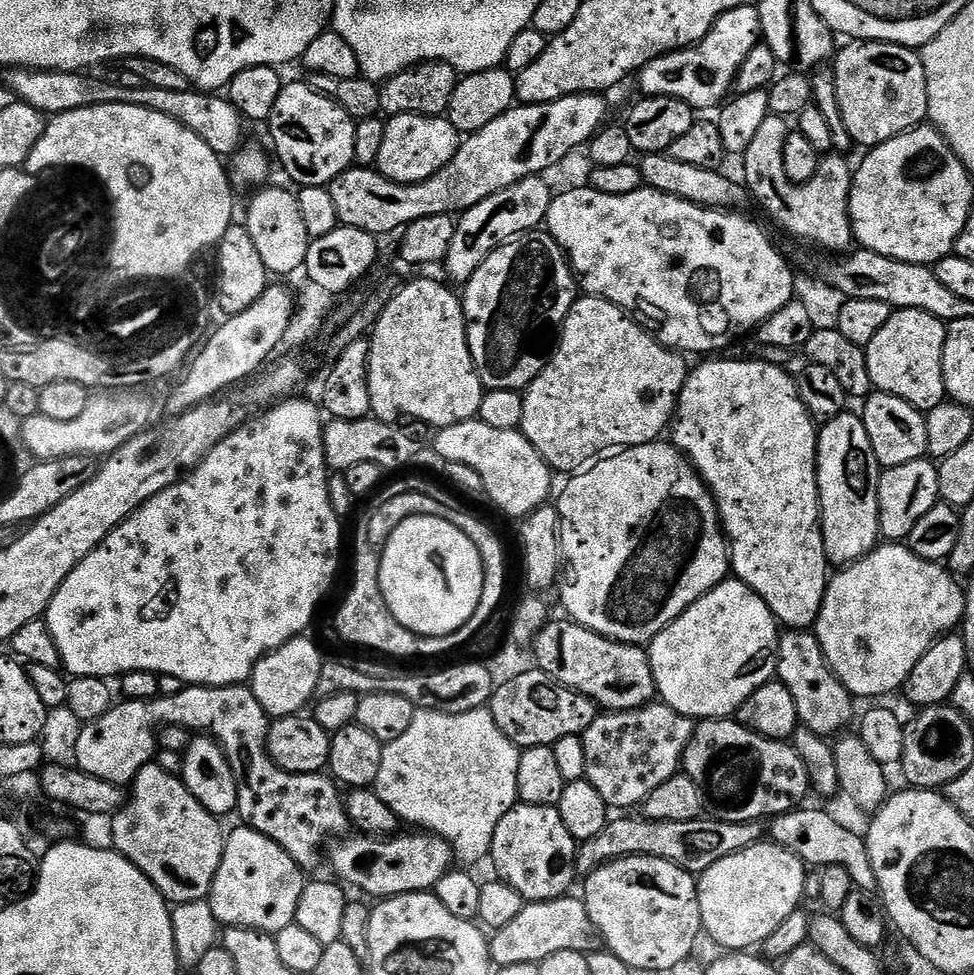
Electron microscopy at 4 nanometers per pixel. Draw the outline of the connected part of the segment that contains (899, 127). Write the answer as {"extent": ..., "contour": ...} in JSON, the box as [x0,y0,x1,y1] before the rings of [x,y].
{"extent":[834,40,928,150],"contour":[[[861,40],[856,43],[848,42],[844,49],[837,51],[834,56],[834,75],[836,78],[838,110],[842,114],[842,122],[846,122],[846,130],[850,134],[853,145],[864,147],[864,150],[877,148],[879,144],[890,142],[890,138],[901,136],[911,128],[919,128],[928,120],[928,91],[926,90],[926,70],[920,61],[920,52],[911,48],[904,48],[901,44],[883,44],[877,40]]]}

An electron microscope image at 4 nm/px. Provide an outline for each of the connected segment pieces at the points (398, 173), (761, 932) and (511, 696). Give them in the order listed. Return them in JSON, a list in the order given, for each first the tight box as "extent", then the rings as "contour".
[{"extent":[375,116,458,184],"contour":[[[393,116],[384,125],[384,137],[375,167],[381,176],[395,184],[421,184],[441,172],[456,157],[457,147],[458,133],[447,118]]]},{"extent":[698,842,805,954],"contour":[[[770,842],[754,844],[710,866],[698,880],[700,922],[706,936],[732,954],[767,945],[768,939],[801,907],[805,865]]]},{"extent":[490,682,598,750],"contour":[[[504,682],[499,685],[492,693],[490,701],[490,711],[498,730],[510,743],[516,745],[521,750],[529,748],[551,748],[562,738],[571,736],[583,737],[585,730],[592,725],[598,715],[598,708],[591,700],[573,695],[569,691],[563,691],[547,682],[540,684],[516,684],[520,682]]]}]

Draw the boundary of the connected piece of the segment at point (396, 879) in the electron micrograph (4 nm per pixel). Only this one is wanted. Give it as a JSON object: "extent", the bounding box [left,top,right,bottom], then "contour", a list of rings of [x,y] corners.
{"extent":[326,834,454,898],"contour":[[[356,834],[333,843],[326,860],[332,863],[332,872],[337,876],[333,877],[341,885],[349,889],[357,888],[368,896],[387,898],[411,892],[427,892],[435,889],[438,881],[453,867],[454,853],[439,836],[416,835],[420,836],[398,834],[393,838],[373,838]]]}

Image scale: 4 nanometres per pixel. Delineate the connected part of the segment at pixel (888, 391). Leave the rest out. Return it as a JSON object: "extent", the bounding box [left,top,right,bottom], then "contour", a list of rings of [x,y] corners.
{"extent":[866,308,948,413],"contour":[[[913,308],[893,311],[886,326],[882,326],[866,349],[873,389],[885,396],[902,398],[922,413],[933,412],[946,400],[942,358],[948,333],[945,321],[928,312]]]}

